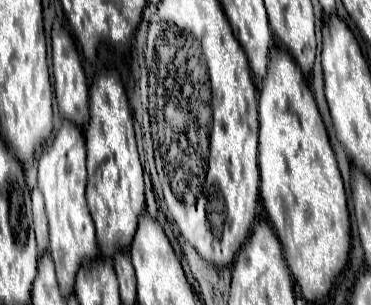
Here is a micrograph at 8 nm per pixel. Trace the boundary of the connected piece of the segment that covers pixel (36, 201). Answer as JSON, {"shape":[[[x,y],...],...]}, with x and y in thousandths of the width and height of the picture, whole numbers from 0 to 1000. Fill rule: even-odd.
{"shape":[[[92,613],[86,620],[86,692],[92,692],[92,751],[102,790],[102,836],[119,836],[129,816],[129,738],[124,738],[124,685],[113,659],[113,633]]]}

